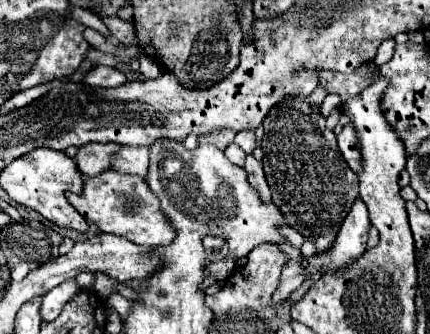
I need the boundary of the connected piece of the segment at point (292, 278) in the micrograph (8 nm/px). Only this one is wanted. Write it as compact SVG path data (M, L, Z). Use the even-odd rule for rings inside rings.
M279 245L279 247L281 247L291 259L289 259L287 267L285 267L283 273L281 273L279 289L277 289L277 293L273 295L273 301L275 301L275 303L281 303L285 297L289 297L297 287L301 287L301 283L303 283L303 279L305 279L305 271L303 271L303 267L301 267L301 263L299 263L299 257L301 257L299 249L289 247L289 245Z

